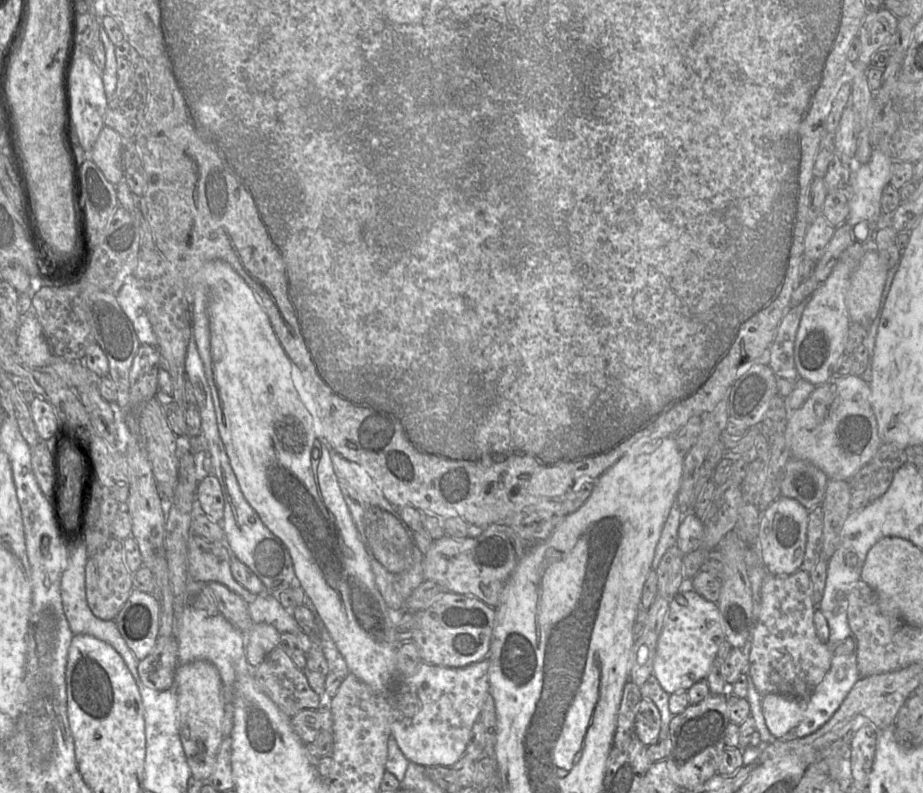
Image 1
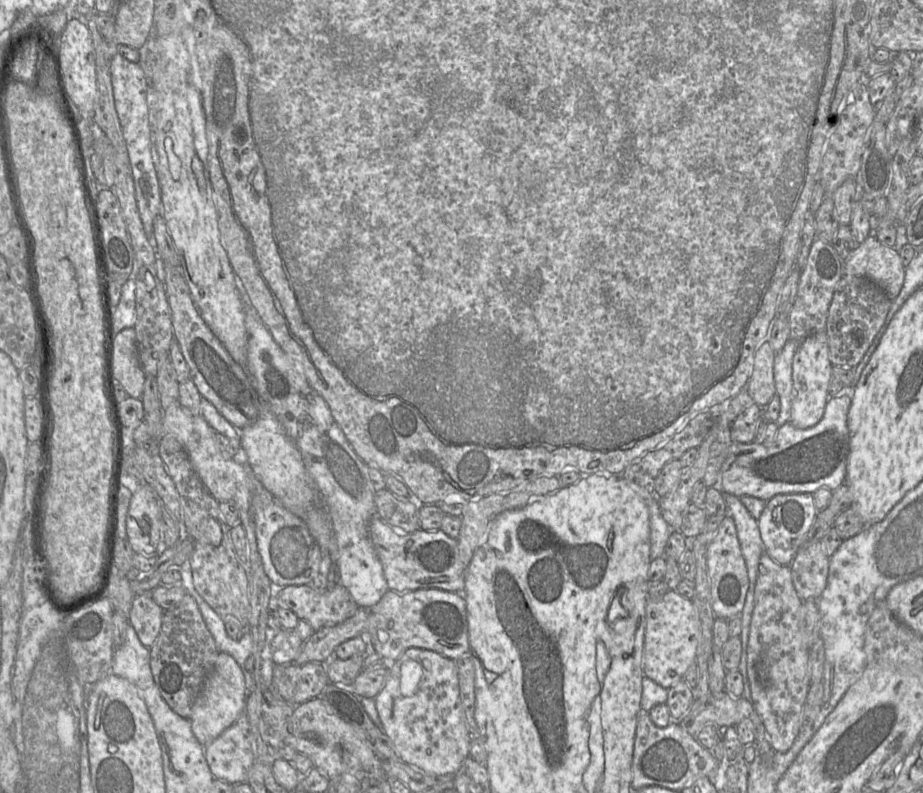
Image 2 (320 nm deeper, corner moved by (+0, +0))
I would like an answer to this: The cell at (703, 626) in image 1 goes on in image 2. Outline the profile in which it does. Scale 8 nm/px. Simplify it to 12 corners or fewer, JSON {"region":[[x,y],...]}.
{"region":[[692,599],[647,601],[643,676],[665,689],[696,661]]}

